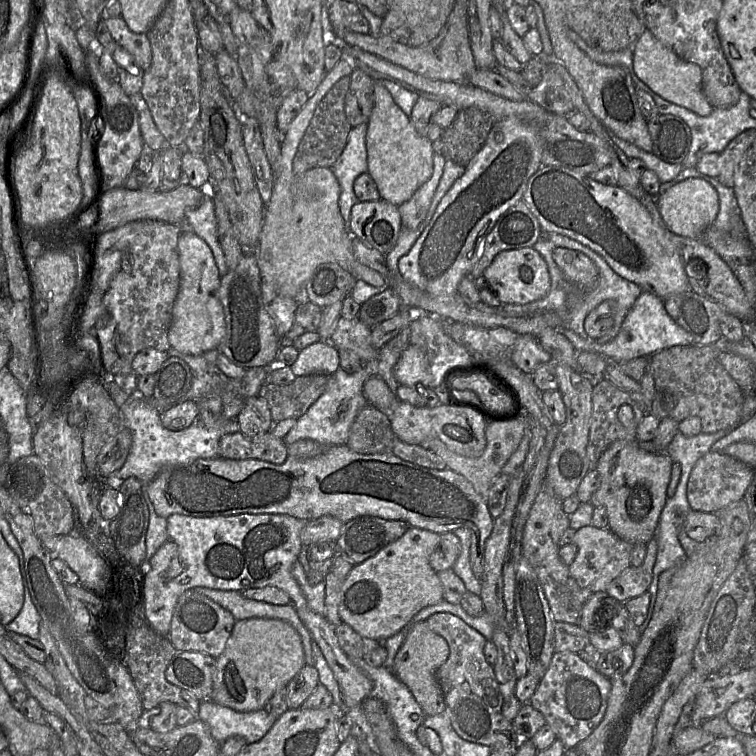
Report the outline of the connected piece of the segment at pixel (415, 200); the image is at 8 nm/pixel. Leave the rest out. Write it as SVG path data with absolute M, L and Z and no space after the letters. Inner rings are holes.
M434 152L433 172L430 178L420 186L413 196L398 206L403 231L411 231L426 219L434 193L442 176L446 159Z

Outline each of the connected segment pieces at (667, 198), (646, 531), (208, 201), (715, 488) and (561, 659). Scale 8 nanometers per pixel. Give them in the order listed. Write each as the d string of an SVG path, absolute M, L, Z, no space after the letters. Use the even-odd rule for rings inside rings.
M689 178L679 182L656 197L657 208L665 226L673 234L690 239L699 239L709 228L719 209L716 190L701 178Z
M616 440L599 458L596 471L601 475L601 484L590 499L593 507L603 506L608 516L608 528L620 539L635 545L647 544L654 536L661 512L667 500L667 487L671 478L672 458L665 451L649 452L636 440Z
M208 181L200 189L204 193L203 201L198 207L187 213L186 227L191 229L209 245L213 252L220 277L222 277L229 269L226 265L224 252L220 246L217 234L217 219L213 201L215 184L212 181Z
M710 451L694 465L687 484L687 499L692 510L715 513L744 498L754 469L721 451Z
M554 652L529 704L543 715L546 724L554 730L565 748L572 749L584 741L602 721L610 689L610 680L600 674L581 654Z

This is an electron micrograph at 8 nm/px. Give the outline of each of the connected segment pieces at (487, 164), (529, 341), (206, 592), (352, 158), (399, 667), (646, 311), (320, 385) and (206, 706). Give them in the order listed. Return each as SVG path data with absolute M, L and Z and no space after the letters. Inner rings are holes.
M502 119L496 122L484 146L466 166L463 175L441 199L418 239L409 251L399 258L400 275L408 283L430 294L456 294L461 279L470 275L487 234L506 210L522 200L528 180L542 167L541 153L538 135L530 126L517 119Z
M519 335L511 355L512 363L531 375L534 370L551 361L551 355L544 350L537 338L533 335Z
M195 587L190 591L202 594L228 610L236 620L247 618L273 618L291 624L299 633L303 645L306 664L314 666L312 646L314 639L299 618L292 604L275 605L267 602L248 599L238 591L224 591L206 587Z
M368 122L351 127L346 145L331 167L340 185L339 209L349 233L351 208L359 201L353 183L360 174L367 172L367 127Z
M420 621L409 631L394 659L393 673L410 689L418 704L429 716L445 712L445 699L436 673L448 655L446 640L433 632L426 621Z
M642 292L626 314L617 336L604 344L598 344L592 338L582 338L568 329L559 330L571 342L577 351L598 353L613 363L620 364L638 357L650 357L673 346L693 344L692 336L677 325L666 312L663 301L649 292Z
M331 375L298 376L288 385L268 381L259 390L270 408L274 423L288 418L298 419L328 389Z
M201 701L198 718L209 727L211 736L220 745L232 736L243 738L246 744L257 742L277 720L264 708L238 712L213 701Z

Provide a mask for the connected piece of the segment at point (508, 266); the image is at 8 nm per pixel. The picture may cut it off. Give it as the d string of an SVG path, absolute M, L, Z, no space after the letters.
M533 247L499 252L482 274L501 304L528 304L542 299L549 290L550 277L544 258Z

